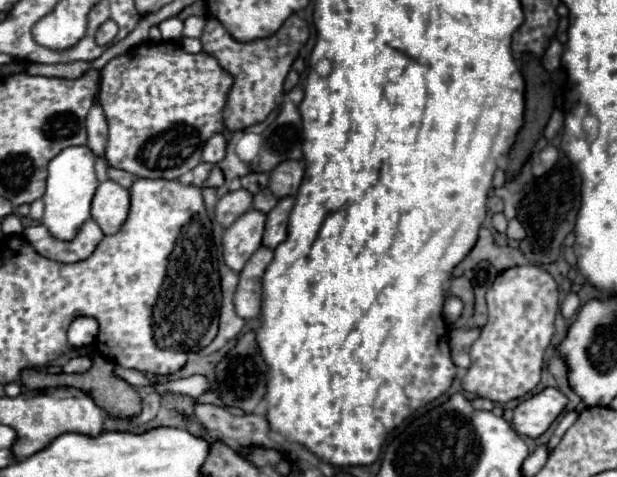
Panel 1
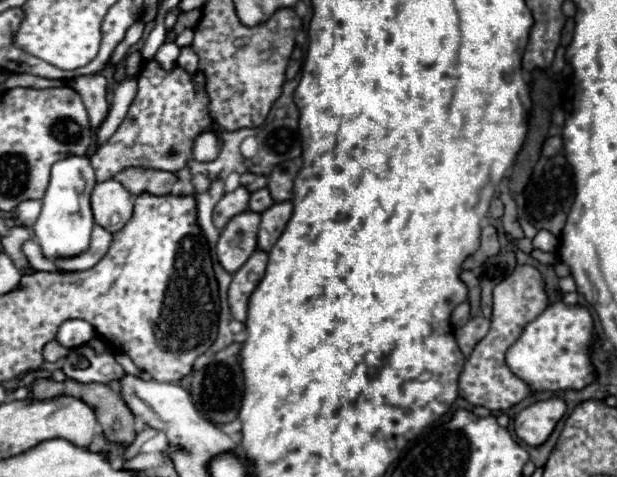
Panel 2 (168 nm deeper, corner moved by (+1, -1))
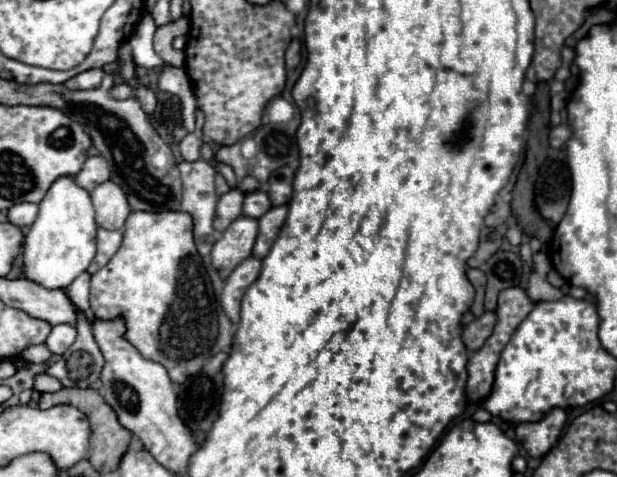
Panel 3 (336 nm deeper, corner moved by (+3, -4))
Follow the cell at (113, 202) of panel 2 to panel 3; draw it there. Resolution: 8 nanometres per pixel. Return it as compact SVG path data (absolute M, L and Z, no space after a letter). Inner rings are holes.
M105 181L97 189L91 191L91 201L95 207L95 221L99 227L115 231L123 229L125 219L133 211L125 199L125 193L117 183Z

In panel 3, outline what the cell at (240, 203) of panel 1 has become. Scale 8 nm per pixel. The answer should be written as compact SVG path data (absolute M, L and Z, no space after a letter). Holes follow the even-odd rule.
M231 189L231 191L227 191L225 195L219 197L217 215L215 215L215 221L213 221L213 227L217 231L225 231L229 227L229 223L233 223L241 215L243 199L245 199L245 193L239 191L239 189Z

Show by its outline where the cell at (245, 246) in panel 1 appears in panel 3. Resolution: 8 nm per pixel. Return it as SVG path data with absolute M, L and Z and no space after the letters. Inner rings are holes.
M239 217L235 219L223 237L215 243L211 251L213 267L219 271L223 279L231 275L231 271L251 255L257 237L257 219Z

